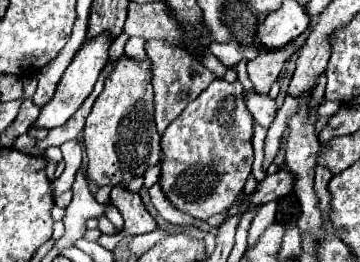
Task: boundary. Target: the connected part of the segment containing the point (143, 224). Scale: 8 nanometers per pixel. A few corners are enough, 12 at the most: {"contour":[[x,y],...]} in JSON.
{"contour":[[112,187],[110,201],[124,217],[126,235],[144,235],[156,221],[138,193]]}

